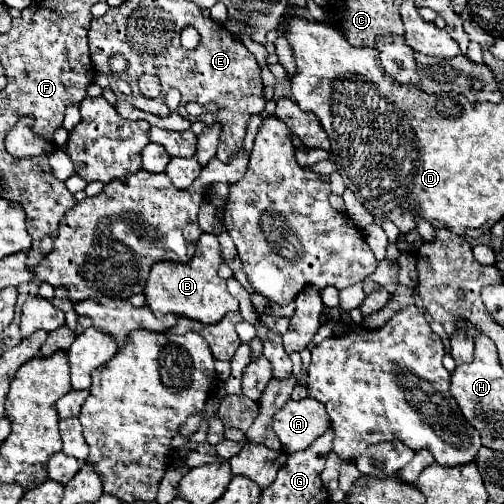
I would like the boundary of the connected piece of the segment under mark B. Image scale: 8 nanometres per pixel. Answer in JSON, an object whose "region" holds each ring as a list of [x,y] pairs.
{"region":[[[202,233],[196,243],[196,253],[190,263],[158,261],[150,269],[150,277],[144,289],[146,303],[160,319],[166,313],[178,313],[202,323],[218,323],[228,311],[238,309],[238,301],[228,293],[226,279],[218,277],[218,267],[224,263],[220,241],[212,233]]]}

